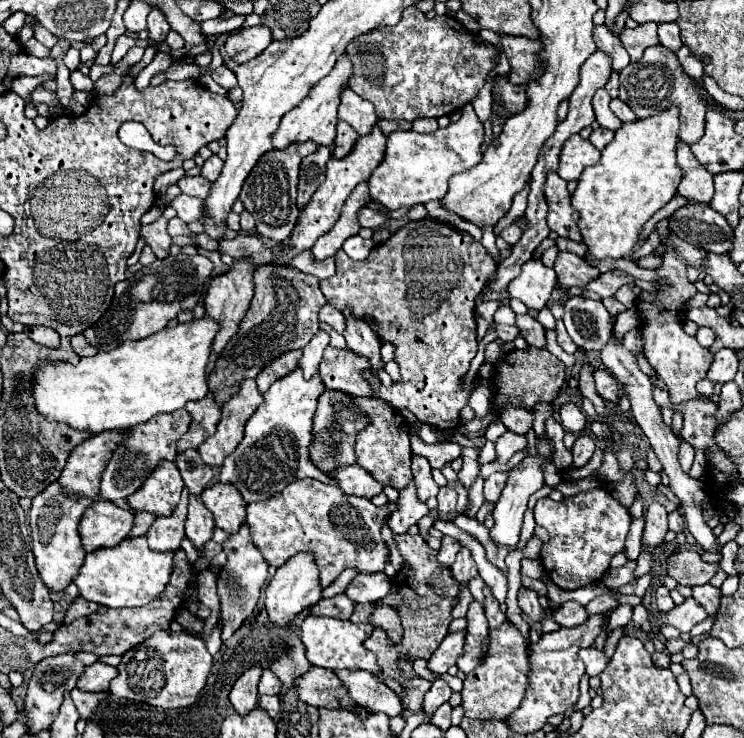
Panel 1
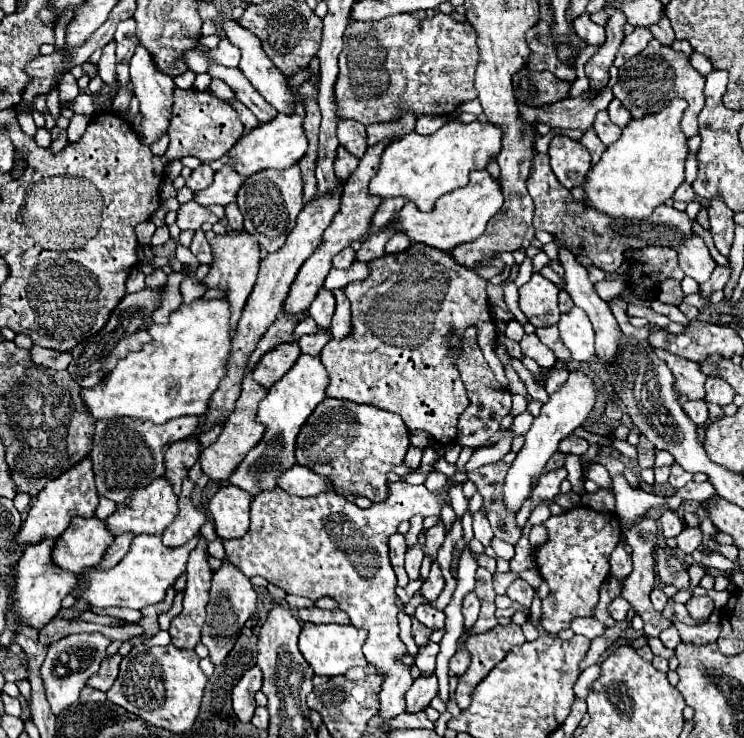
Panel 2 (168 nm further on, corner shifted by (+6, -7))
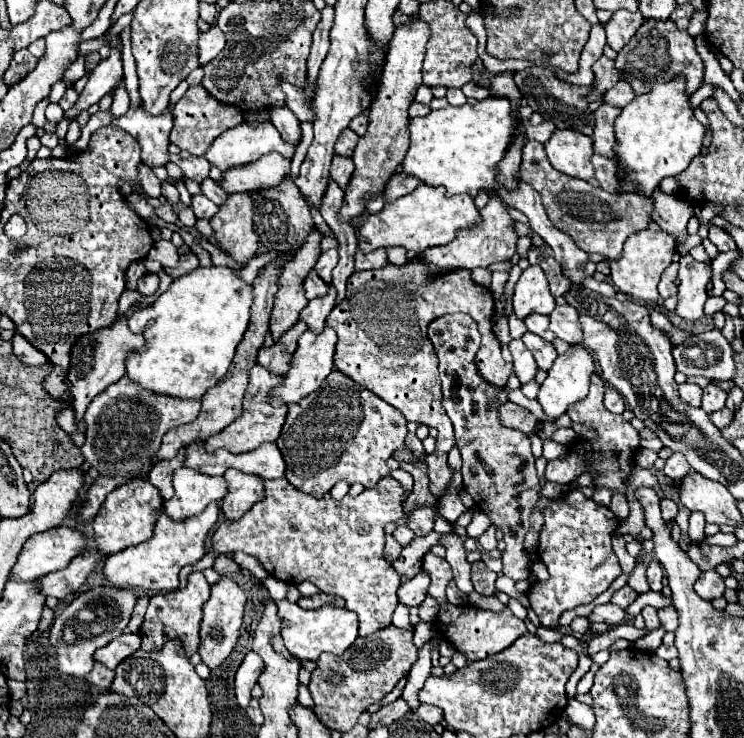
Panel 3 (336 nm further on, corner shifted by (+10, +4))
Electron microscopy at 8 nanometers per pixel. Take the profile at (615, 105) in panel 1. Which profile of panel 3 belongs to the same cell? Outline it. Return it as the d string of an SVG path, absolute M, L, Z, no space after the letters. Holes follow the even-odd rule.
M617 82L617 84L603 96L603 102L613 104L613 106L617 106L617 108L623 108L623 106L629 104L629 100L633 100L633 98L635 98L635 94L633 94L633 90L629 88L629 84L627 84L627 82Z

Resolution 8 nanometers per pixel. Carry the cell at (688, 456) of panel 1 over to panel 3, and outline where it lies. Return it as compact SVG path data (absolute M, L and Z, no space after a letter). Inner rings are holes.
M671 454L665 462L665 468L663 468L665 476L669 476L673 480L681 480L689 470L691 470L691 466L687 464L685 456L681 456L681 454Z

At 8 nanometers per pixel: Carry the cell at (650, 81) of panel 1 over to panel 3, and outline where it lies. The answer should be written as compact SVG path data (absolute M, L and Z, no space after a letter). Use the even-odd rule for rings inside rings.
M645 20L645 24L637 30L633 40L625 44L625 48L615 58L615 68L621 76L621 80L629 82L635 96L647 94L653 84L657 82L669 82L675 76L685 76L687 80L687 96L691 96L701 84L705 66L695 50L693 38L685 30L677 30L677 26L671 20L659 22L659 20Z

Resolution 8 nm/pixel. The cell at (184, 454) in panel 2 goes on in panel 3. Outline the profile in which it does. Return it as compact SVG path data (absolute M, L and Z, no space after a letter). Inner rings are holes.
M181 448L173 460L159 460L149 470L147 480L153 482L153 486L157 486L161 490L163 500L169 500L173 496L171 478L173 478L173 472L183 466L183 462L185 462L185 448Z

